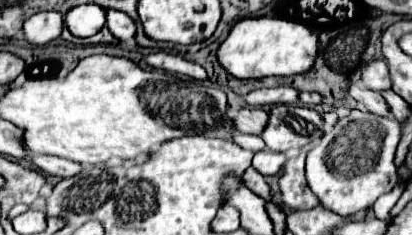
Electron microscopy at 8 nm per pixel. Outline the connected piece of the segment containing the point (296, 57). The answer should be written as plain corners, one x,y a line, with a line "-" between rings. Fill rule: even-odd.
243,17
239,19
227,39
217,49
219,63
239,79
257,79
265,75
295,75
311,69
317,55
317,35
297,21
275,17

